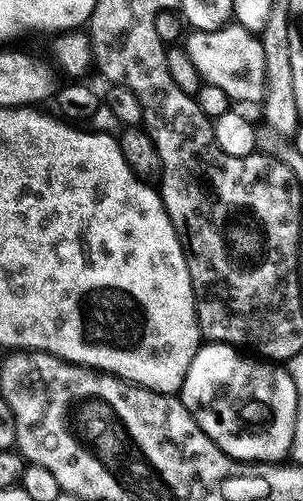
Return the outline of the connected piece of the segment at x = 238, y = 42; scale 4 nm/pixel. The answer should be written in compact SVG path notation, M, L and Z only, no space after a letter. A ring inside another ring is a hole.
M232 21L217 31L192 31L186 39L186 51L193 67L205 84L219 87L237 103L256 103L265 100L268 93L265 57L268 54L258 35L242 23Z

